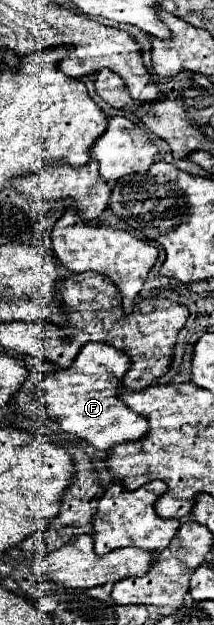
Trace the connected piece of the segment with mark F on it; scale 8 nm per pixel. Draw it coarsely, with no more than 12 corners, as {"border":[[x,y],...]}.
{"border":[[108,343],[42,377],[62,431],[96,449],[142,439],[148,419],[118,397],[132,361]]}

